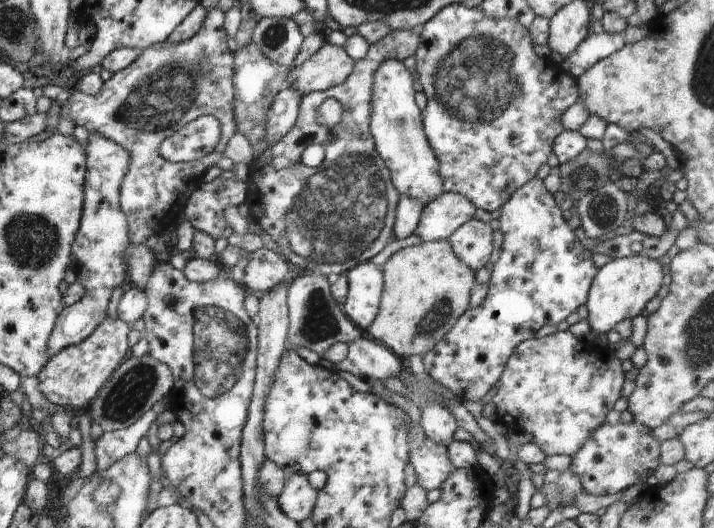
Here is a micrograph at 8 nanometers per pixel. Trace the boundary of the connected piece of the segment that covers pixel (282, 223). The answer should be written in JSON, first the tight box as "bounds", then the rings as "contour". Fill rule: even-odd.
{"bounds":[244,26,423,281],"contour":[[[415,26],[410,30],[390,31],[382,40],[369,44],[364,58],[355,61],[351,73],[342,84],[302,96],[292,130],[289,130],[282,140],[256,155],[248,165],[247,178],[244,182],[246,190],[244,202],[249,206],[248,218],[252,218],[263,232],[270,234],[287,262],[310,275],[325,275],[327,279],[333,281],[339,274],[346,274],[359,263],[374,258],[374,255],[383,250],[387,244],[392,244],[400,194],[392,184],[390,171],[376,152],[375,142],[369,129],[371,92],[374,73],[383,62],[386,62],[386,59],[399,59],[403,62],[408,56],[415,55],[422,29],[423,26]],[[330,97],[336,98],[343,110],[340,122],[332,128],[316,121],[318,106]],[[330,135],[336,136],[334,142],[328,140]],[[310,144],[320,144],[326,151],[318,168],[308,168],[300,164],[300,155]]]}

